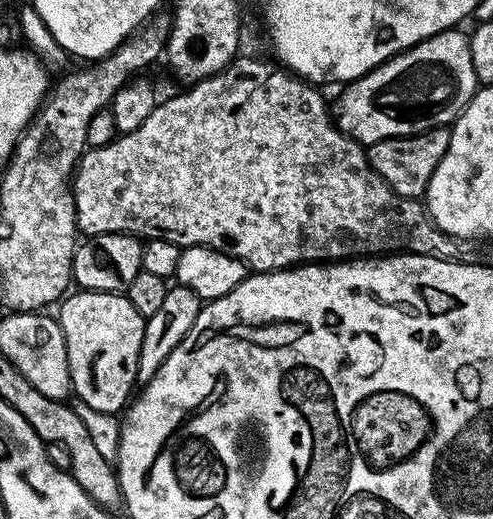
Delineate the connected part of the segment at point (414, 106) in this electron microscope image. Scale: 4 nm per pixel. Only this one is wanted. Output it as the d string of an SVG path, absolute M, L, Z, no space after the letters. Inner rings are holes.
M452 28L429 36L424 42L393 55L388 62L382 62L354 82L346 83L340 89L343 91L340 92L339 99L333 102L333 121L341 133L349 135L360 144L370 144L386 138L407 138L411 134L423 134L426 130L454 123L477 89L471 39L461 31L462 29Z

